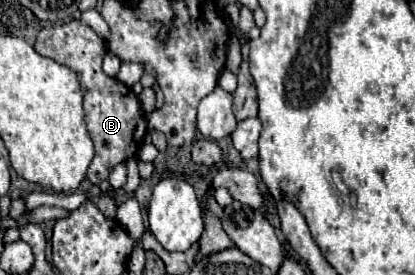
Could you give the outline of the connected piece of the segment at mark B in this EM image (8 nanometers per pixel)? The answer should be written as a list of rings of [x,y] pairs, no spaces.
[[[71,20],[61,26],[45,26],[35,40],[35,50],[41,56],[49,56],[59,64],[65,64],[73,72],[77,72],[81,90],[85,94],[85,124],[87,134],[95,144],[95,158],[87,168],[87,178],[93,184],[101,184],[109,178],[109,172],[119,162],[133,158],[139,148],[143,146],[143,138],[147,132],[147,118],[141,110],[139,98],[133,94],[131,88],[121,84],[115,78],[109,78],[101,70],[101,62],[105,56],[103,38],[95,34],[91,26],[81,24],[81,20]]]

